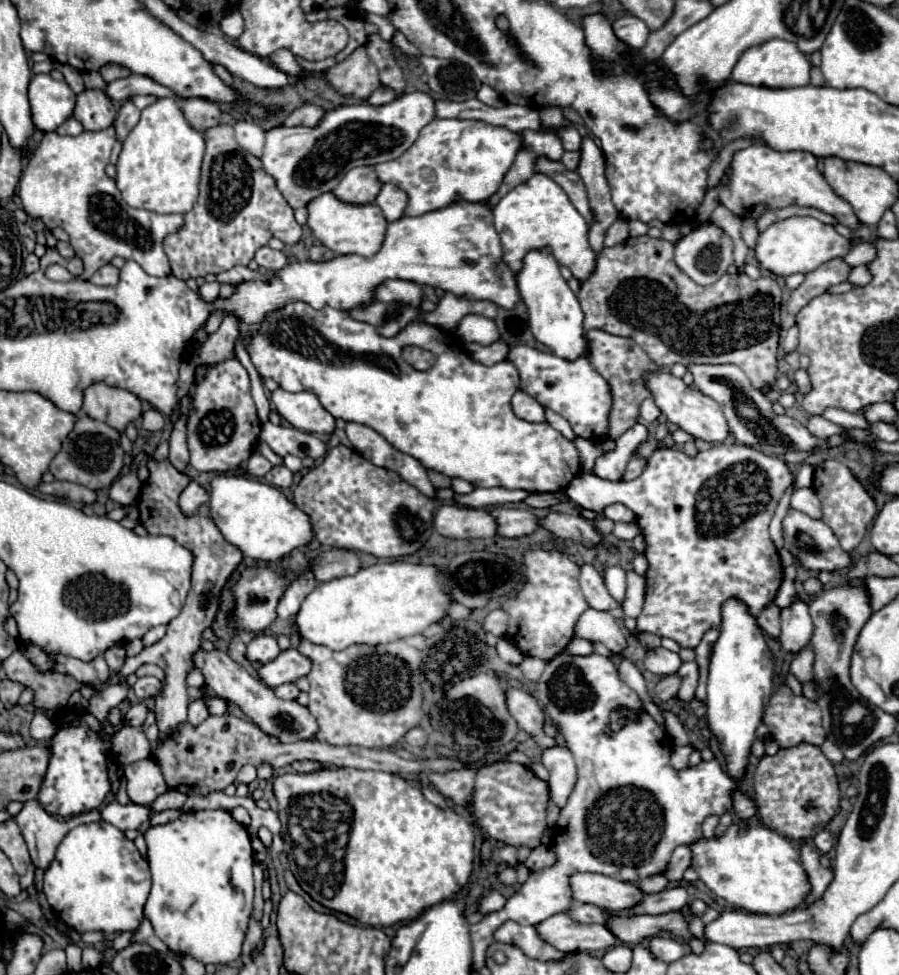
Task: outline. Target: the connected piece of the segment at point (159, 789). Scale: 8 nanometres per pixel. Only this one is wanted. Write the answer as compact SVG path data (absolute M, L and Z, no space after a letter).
M152 759L126 765L124 775L128 779L128 797L132 803L152 805L158 795L168 791L166 781Z

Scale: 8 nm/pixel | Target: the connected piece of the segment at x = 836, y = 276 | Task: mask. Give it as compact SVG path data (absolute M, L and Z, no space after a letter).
M836 257L836 259L820 265L816 271L810 271L806 275L804 283L790 293L790 299L786 303L788 313L796 315L810 299L814 299L816 295L826 293L830 287L846 281L850 271L852 271L852 267L842 257Z

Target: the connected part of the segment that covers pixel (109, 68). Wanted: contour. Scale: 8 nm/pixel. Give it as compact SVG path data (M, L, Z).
M106 65L100 69L100 75L104 77L104 81L116 81L116 79L124 79L124 77L130 77L130 71L124 69L124 67L118 67L118 65Z

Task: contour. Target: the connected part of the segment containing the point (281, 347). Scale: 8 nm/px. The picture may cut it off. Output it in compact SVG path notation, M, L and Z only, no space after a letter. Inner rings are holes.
M292 303L266 315L260 331L246 341L246 347L254 367L264 379L272 377L286 391L316 393L324 409L336 419L354 421L376 429L390 445L406 455L412 455L426 469L434 469L448 477L466 479L474 487L504 487L540 493L564 491L566 485L580 473L578 451L570 439L552 429L548 423L528 423L514 415L510 399L520 387L516 367L510 361L502 361L492 367L476 363L446 331L432 329L432 325L412 323L404 329L404 333L386 339L378 337L372 325L362 325L346 311L338 311L328 305L314 311L306 303ZM404 345L418 345L440 355L440 359L432 369L416 371L400 357L400 349Z

